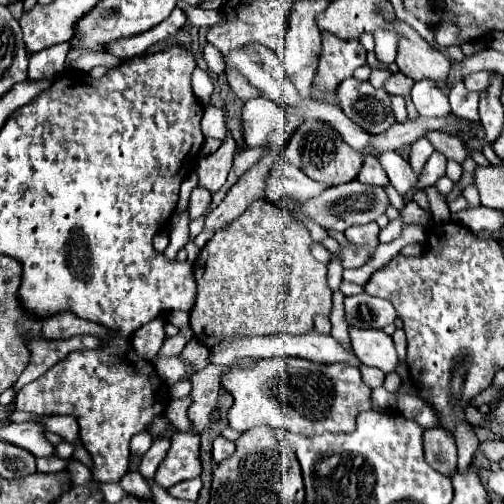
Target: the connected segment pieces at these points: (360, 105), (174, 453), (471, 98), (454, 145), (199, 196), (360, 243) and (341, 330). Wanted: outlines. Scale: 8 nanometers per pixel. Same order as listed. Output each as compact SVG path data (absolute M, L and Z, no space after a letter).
M353 77L345 79L333 91L331 99L353 123L373 135L385 133L395 123L389 93L385 89L371 87L369 81L357 81Z
M175 433L171 437L171 449L155 473L157 483L169 489L179 481L195 479L199 475L201 475L199 435Z
M457 81L457 83L451 87L449 103L451 103L453 115L463 117L463 119L469 119L469 121L473 121L473 123L479 121L479 115L477 115L479 93L477 93L477 91L469 91L469 89L463 85L463 81Z
M428 131L426 137L436 151L442 153L447 160L463 163L467 155L463 143L458 136L447 135L439 131Z
M197 185L191 191L191 199L189 199L189 217L191 217L191 221L205 215L209 207L211 207L211 193Z
M377 223L349 227L349 231L345 231L345 237L349 239L351 247L347 247L349 249L349 255L347 257L349 259L343 259L343 267L355 269L355 267L365 265L369 261L369 257L373 255L375 247L379 245L377 235L379 235Z
M340 290L333 292L332 296L332 311L331 311L331 335L345 343L345 347L349 347L349 331L345 327L345 311L344 311L345 296Z

